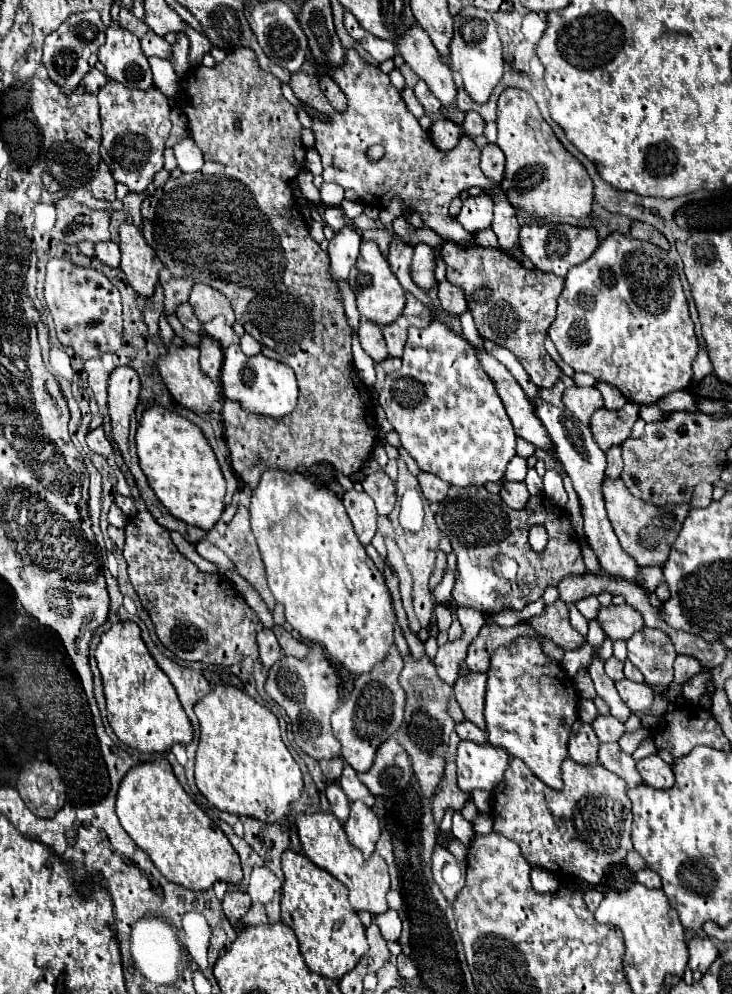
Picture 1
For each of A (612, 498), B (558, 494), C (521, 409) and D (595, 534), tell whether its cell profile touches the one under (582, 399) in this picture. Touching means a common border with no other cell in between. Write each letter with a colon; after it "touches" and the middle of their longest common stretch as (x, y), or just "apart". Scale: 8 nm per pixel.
A: apart
B: apart
C: apart
D: touches (576, 417)

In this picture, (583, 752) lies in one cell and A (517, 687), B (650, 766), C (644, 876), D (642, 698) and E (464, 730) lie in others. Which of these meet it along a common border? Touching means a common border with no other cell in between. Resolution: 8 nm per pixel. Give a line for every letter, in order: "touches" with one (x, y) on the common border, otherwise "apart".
A: touches (568, 737)
B: apart
C: apart
D: apart
E: apart

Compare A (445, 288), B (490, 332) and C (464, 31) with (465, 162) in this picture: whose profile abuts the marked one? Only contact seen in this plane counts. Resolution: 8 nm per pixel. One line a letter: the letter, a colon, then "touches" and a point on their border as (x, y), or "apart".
A: apart
B: touches (453, 241)
C: apart

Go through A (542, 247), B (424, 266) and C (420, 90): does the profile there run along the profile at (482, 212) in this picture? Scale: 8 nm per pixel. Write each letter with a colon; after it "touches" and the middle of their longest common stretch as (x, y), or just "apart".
A: apart
B: apart
C: apart

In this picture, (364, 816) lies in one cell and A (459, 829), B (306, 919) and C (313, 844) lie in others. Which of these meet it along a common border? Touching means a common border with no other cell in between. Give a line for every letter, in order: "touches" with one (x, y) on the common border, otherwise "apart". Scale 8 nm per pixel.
A: apart
B: apart
C: touches (355, 845)

